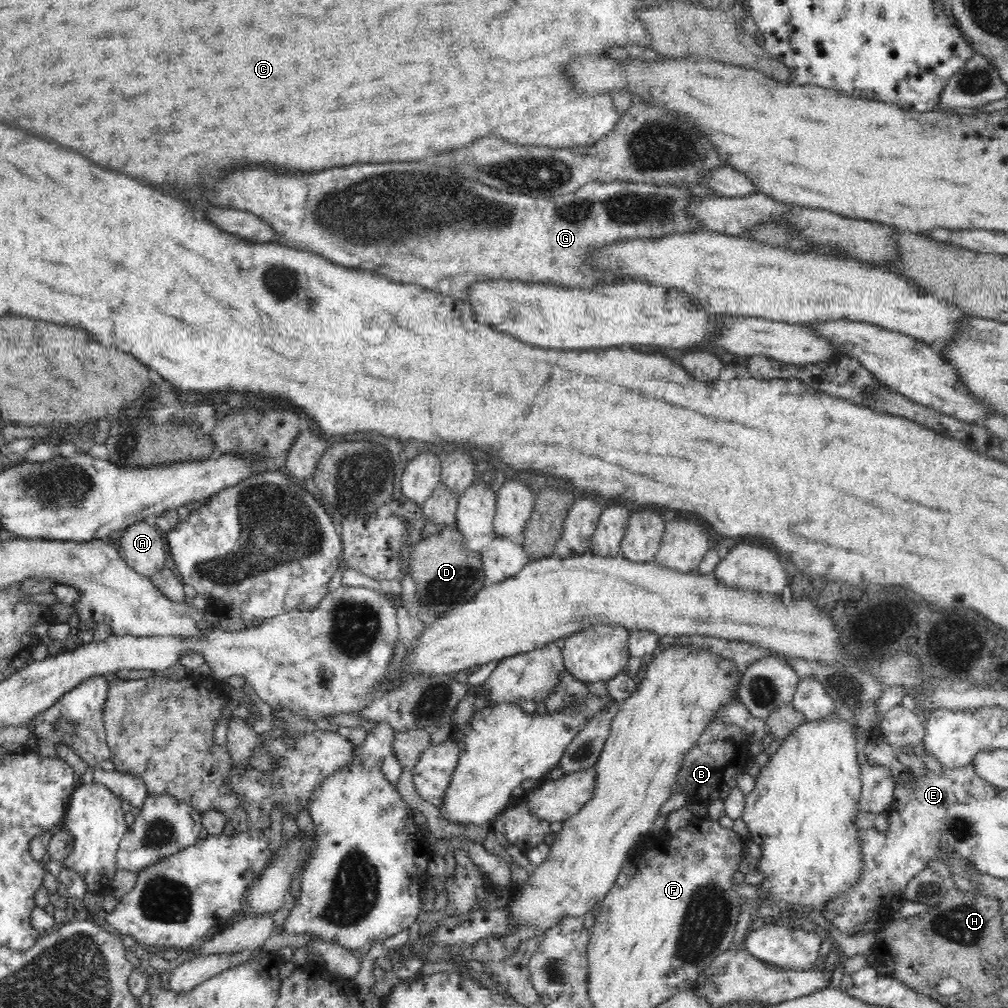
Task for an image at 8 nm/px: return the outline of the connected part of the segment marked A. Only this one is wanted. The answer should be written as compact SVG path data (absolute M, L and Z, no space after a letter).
M152 520L132 523L118 533L116 543L128 565L148 577L162 567L166 560L164 533Z

